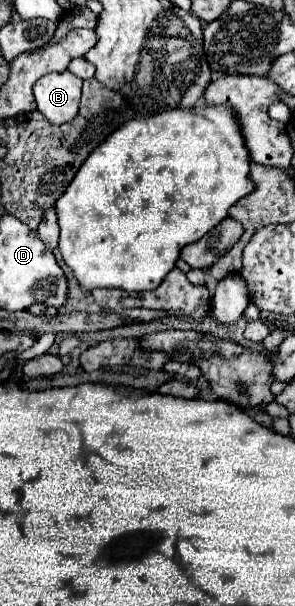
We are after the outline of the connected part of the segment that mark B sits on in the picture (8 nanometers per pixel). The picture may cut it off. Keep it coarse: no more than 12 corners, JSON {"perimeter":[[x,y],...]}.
{"perimeter":[[46,74],[34,86],[38,112],[66,124],[80,108],[82,80]]}

